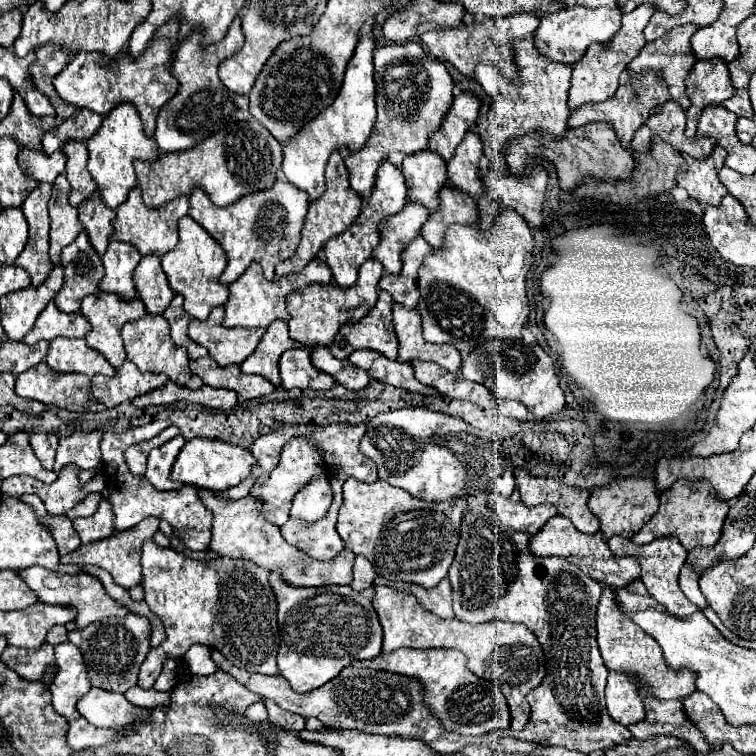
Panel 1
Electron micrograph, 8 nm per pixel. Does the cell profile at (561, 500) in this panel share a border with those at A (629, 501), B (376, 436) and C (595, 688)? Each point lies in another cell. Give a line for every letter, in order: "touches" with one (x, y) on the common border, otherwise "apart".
A: touches (592, 512)
B: touches (514, 478)
C: apart

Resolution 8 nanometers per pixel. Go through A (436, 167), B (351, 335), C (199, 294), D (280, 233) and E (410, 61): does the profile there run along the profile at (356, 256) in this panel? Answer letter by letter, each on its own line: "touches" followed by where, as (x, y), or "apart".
A: touches (405, 184)
B: apart
C: apart
D: apart
E: touches (375, 179)

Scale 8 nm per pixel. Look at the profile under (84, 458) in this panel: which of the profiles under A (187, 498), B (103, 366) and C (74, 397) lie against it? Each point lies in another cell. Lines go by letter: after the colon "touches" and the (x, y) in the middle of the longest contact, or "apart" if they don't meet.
A: touches (101, 453)
B: apart
C: apart

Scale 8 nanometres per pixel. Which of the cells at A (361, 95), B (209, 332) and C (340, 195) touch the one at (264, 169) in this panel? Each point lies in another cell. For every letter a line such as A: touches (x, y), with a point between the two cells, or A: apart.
A: touches (282, 160)
B: apart
C: apart

